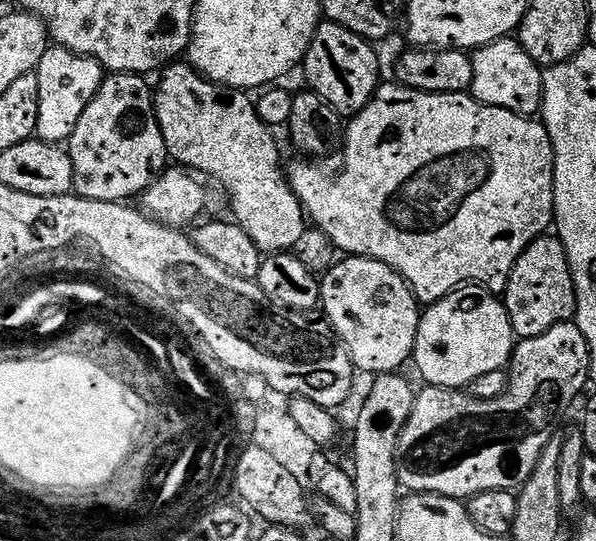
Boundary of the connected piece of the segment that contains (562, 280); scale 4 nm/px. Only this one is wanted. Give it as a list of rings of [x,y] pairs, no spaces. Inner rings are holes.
[[[558,235],[538,236],[519,255],[515,268],[507,277],[505,293],[507,310],[520,337],[542,337],[551,328],[570,321],[575,315],[575,283],[571,277],[571,267]]]

